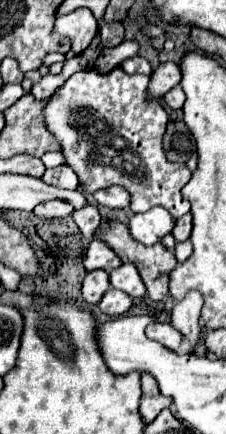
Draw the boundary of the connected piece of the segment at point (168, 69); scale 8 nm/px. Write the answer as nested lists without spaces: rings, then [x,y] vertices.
[[[165,62],[159,64],[151,78],[149,78],[149,86],[147,86],[147,96],[151,100],[159,100],[163,98],[171,88],[175,88],[181,82],[181,70],[175,62]]]

